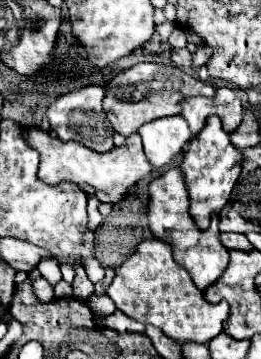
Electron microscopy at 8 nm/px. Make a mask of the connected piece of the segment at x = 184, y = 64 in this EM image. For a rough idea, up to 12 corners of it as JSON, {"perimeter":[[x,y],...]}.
{"perimeter":[[187,48],[173,50],[173,62],[183,70],[193,66],[193,54]]}

